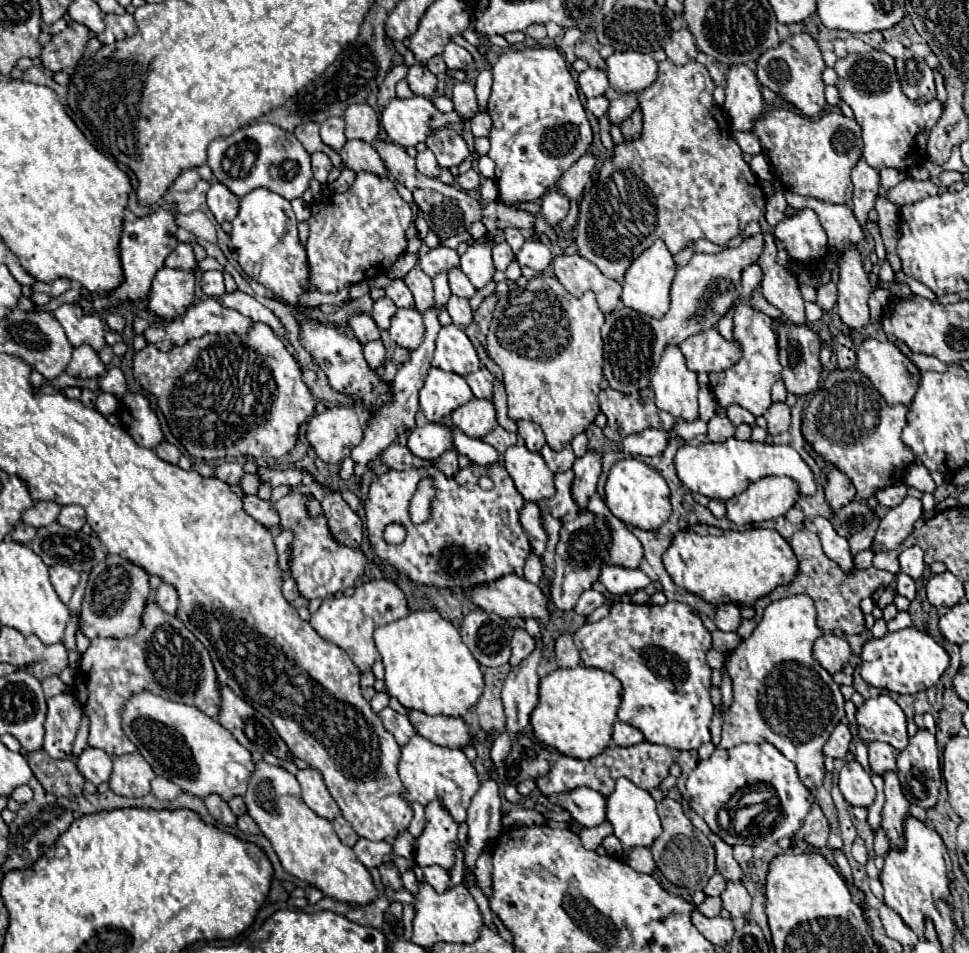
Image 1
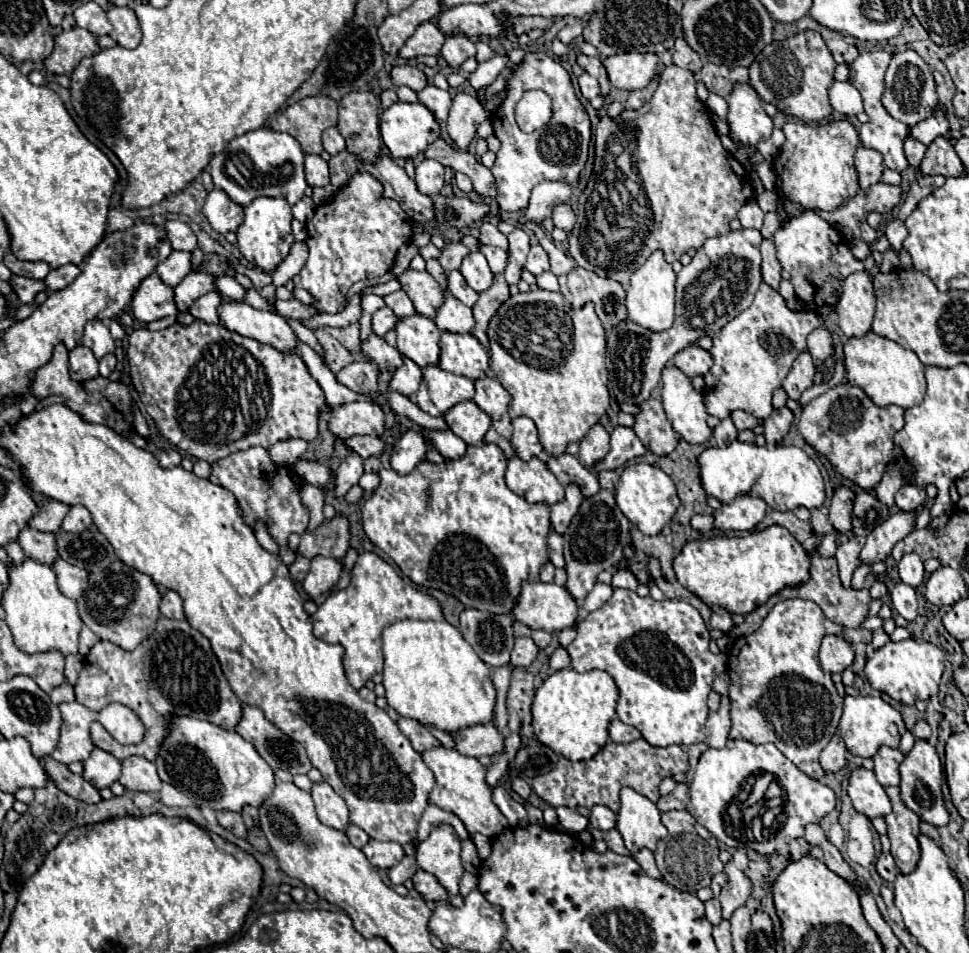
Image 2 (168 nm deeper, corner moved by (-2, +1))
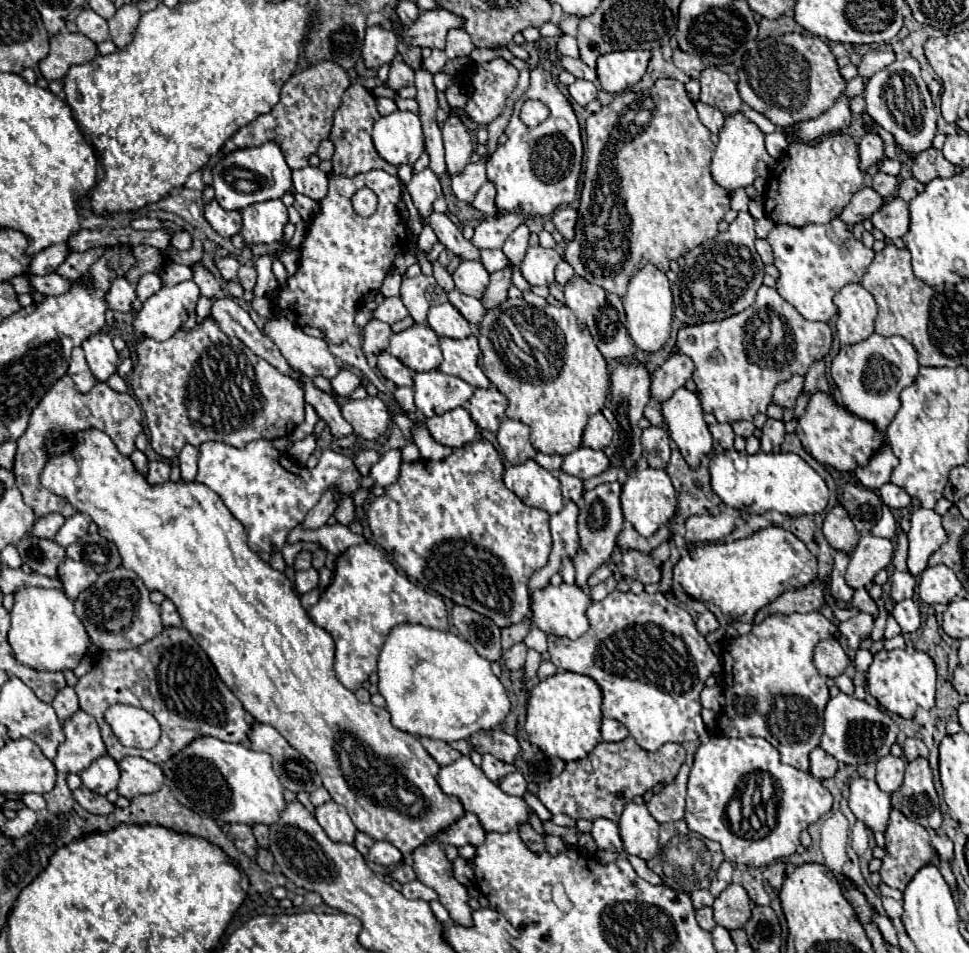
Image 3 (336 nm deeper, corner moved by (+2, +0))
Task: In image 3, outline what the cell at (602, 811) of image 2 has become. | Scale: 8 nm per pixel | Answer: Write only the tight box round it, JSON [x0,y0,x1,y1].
[591,817,623,851]

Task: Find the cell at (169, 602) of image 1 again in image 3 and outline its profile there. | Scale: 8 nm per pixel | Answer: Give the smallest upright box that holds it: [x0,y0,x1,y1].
[161,599,181,627]

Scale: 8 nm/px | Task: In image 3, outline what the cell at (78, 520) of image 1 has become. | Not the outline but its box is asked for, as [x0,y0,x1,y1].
[55,513,89,547]

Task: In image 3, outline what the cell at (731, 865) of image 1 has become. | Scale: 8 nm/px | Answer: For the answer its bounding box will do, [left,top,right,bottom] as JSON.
[713,883,751,929]

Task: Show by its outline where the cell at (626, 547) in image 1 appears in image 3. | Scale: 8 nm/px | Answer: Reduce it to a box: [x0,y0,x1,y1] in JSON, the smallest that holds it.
[557,471,583,503]

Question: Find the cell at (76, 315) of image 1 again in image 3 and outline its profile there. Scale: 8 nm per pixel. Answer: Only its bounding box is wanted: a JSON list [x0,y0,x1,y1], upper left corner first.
[83,333,119,381]

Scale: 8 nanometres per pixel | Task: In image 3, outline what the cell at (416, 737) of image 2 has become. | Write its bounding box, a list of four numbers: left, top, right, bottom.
[419,737,461,765]

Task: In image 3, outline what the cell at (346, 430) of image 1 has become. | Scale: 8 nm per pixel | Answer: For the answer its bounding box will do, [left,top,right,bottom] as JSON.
[341,397,389,439]

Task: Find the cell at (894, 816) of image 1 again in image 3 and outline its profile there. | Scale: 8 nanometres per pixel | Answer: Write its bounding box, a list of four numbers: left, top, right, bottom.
[879,809,953,891]

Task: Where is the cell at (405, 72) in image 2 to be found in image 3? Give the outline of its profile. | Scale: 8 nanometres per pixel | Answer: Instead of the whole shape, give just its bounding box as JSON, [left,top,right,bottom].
[387,61,415,91]

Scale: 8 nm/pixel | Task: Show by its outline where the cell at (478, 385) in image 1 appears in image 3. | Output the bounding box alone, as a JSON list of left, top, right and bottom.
[469,385,507,433]

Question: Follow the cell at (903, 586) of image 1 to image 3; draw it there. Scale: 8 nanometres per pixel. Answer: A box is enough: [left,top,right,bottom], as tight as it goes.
[893,599,921,633]

